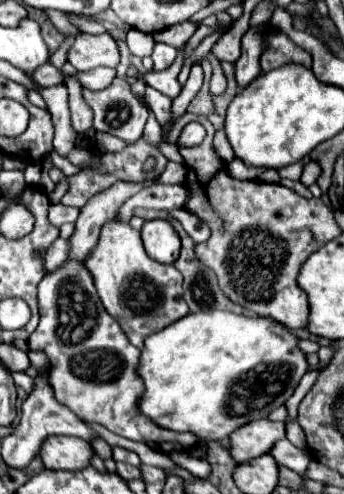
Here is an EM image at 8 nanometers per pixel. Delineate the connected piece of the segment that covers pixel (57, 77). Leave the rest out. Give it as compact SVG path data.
M51 62L43 64L33 76L31 76L39 86L57 86L65 82L65 72L57 70Z

